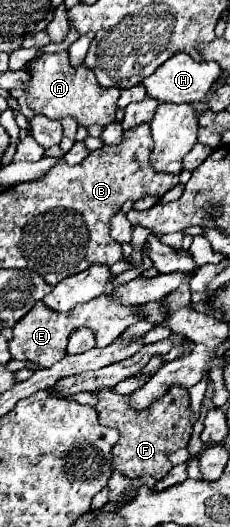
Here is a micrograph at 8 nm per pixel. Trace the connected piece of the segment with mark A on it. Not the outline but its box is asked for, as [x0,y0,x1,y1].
[26,52,120,128]

